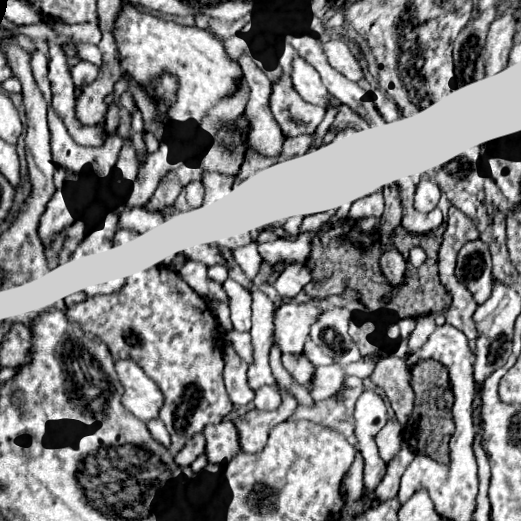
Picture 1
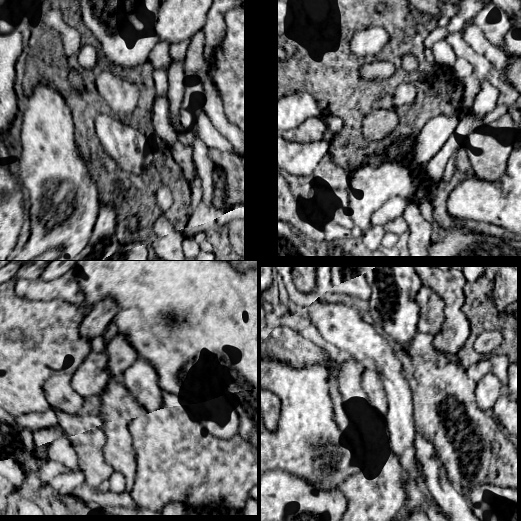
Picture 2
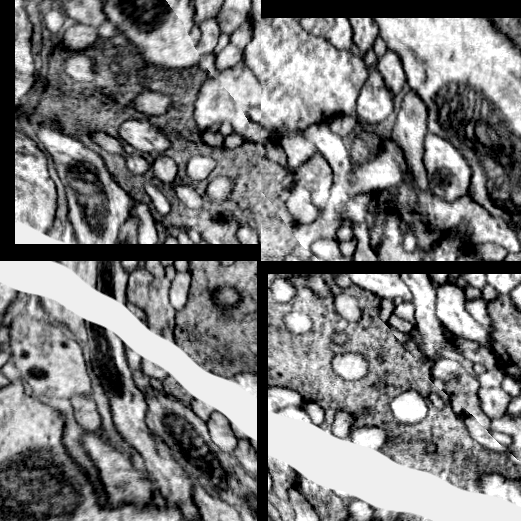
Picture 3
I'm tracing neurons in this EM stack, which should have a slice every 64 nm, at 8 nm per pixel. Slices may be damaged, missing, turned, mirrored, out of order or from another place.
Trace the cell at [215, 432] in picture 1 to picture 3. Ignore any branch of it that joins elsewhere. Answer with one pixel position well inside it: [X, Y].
[376, 102]

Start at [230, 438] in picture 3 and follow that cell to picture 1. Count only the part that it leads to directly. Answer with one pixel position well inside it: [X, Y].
[426, 196]

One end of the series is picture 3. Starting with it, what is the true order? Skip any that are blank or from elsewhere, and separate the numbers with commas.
3, 2, 1

